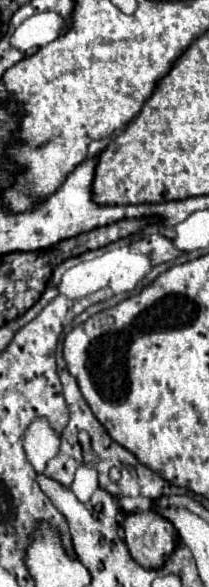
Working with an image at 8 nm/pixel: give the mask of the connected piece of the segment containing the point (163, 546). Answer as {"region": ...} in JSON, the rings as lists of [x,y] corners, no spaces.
{"region":[[[154,508],[128,514],[122,530],[132,558],[144,568],[160,568],[176,544],[172,524]]]}

